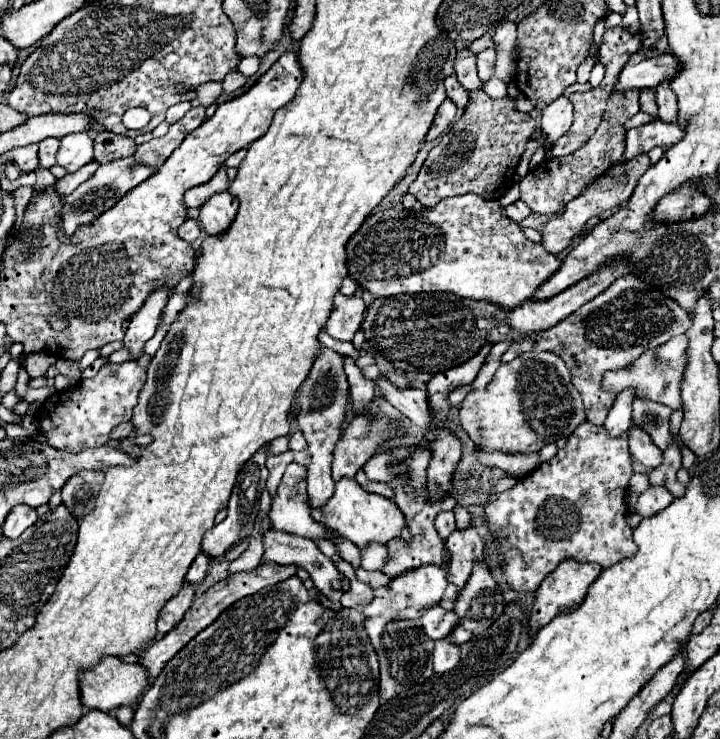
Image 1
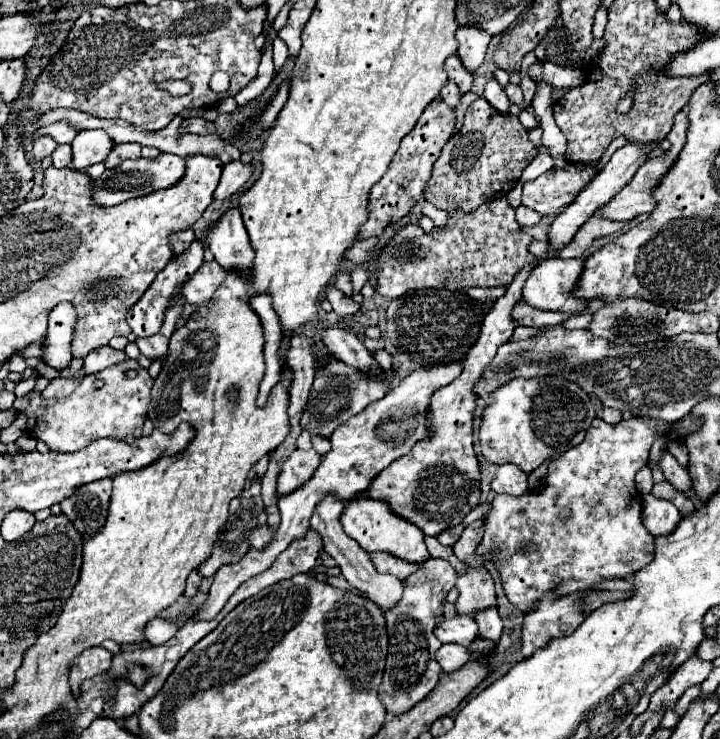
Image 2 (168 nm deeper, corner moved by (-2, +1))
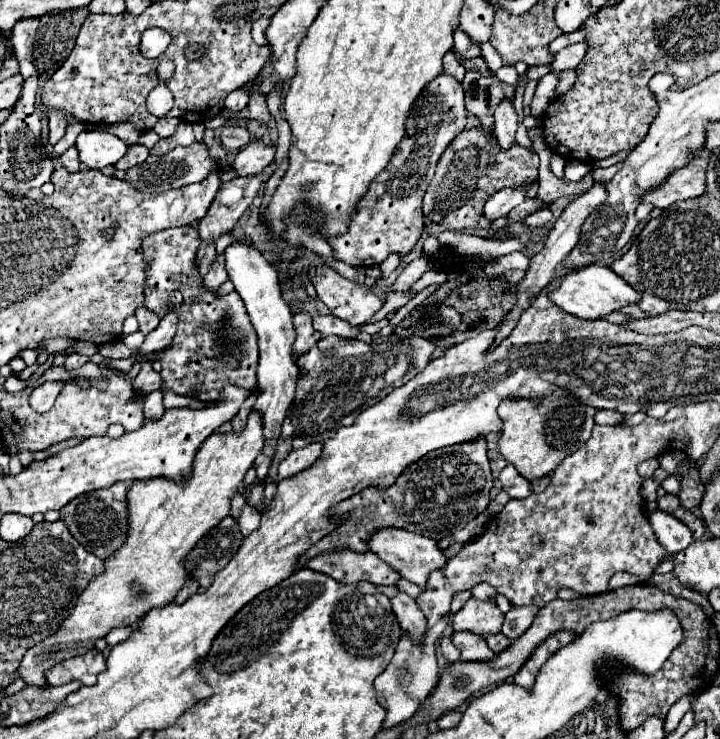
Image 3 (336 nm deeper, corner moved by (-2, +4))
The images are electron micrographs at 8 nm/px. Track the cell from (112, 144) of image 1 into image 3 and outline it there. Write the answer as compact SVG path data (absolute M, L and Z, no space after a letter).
M131 144L129 150L127 150L127 154L115 164L115 168L117 168L117 170L127 170L127 168L131 168L131 166L135 166L135 164L145 162L147 156L149 156L149 150L147 150L143 144Z

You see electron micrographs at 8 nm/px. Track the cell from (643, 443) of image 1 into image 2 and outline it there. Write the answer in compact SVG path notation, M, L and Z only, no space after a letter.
M665 451L665 453L663 453L659 467L663 469L663 473L665 473L667 481L669 481L677 491L681 491L681 493L691 491L691 477L689 477L689 469L687 469L687 467L681 467L681 465L677 463L677 459L675 459L669 451Z

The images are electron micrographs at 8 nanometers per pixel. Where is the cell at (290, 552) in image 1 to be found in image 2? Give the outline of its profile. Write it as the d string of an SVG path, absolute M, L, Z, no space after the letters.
M261 525L251 533L251 545L253 547L263 547L269 543L269 539L271 539L271 529L267 525Z

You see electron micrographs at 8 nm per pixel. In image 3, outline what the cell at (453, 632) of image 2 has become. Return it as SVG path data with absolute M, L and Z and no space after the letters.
M453 632L451 642L461 650L461 660L491 660L495 652L487 646L483 636L475 636L473 632Z

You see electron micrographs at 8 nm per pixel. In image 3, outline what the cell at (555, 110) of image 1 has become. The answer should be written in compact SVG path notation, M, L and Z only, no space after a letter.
M503 188L499 190L487 204L485 204L485 218L489 222L497 220L499 216L505 216L511 212L511 208L515 208L517 204L521 204L525 200L527 188Z

